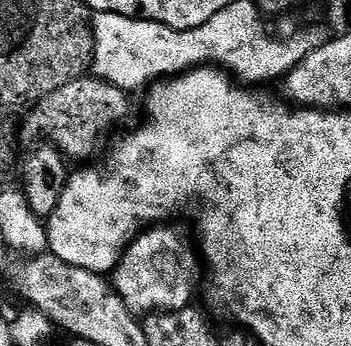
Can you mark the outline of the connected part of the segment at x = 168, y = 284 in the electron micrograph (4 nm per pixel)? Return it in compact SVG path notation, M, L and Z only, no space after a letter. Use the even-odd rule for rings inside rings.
M169 224L154 225L138 234L125 247L116 270L112 271L111 285L135 316L188 310L192 303L189 301L197 290L197 277L201 274L197 267L199 254L194 247L193 250L185 243L184 236L172 230Z

